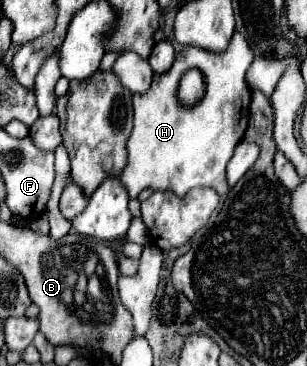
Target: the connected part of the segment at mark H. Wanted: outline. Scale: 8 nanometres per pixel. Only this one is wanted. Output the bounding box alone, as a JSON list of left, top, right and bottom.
[120,33,254,197]

